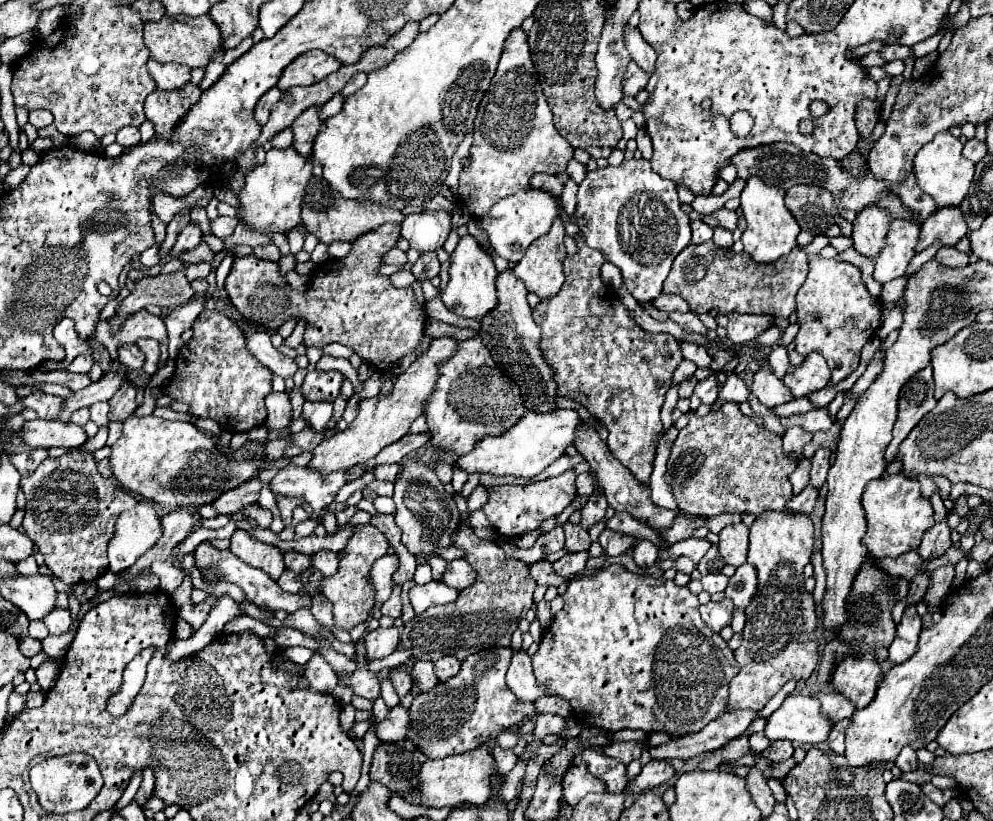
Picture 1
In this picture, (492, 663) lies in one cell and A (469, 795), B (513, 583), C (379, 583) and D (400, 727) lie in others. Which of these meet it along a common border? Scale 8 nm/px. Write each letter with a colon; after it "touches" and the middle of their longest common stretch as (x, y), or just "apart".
A: touches (452, 754)
B: touches (483, 649)
C: apart
D: touches (408, 724)

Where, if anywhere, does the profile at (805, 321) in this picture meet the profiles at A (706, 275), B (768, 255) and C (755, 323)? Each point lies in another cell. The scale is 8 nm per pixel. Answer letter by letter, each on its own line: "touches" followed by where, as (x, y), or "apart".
A: touches (802, 284)
B: apart
C: apart

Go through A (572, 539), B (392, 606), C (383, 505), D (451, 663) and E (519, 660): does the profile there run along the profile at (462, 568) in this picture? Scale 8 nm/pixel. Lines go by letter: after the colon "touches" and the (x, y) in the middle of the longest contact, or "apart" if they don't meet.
A: apart
B: apart
C: apart
D: apart
E: apart

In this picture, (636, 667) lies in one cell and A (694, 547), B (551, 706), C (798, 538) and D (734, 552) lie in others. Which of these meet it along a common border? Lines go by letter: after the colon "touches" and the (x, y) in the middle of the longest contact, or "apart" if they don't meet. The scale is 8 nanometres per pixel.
A: apart
B: touches (565, 700)
C: touches (731, 679)
D: apart

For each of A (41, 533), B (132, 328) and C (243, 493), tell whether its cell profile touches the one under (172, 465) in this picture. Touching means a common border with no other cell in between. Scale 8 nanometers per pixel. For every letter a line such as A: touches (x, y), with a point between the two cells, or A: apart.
A: touches (123, 486)
B: apart
C: touches (233, 488)

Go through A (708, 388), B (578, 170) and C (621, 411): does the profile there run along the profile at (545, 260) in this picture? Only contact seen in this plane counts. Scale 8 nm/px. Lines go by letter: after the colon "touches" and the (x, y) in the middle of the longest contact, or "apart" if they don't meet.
A: apart
B: apart
C: touches (563, 282)

